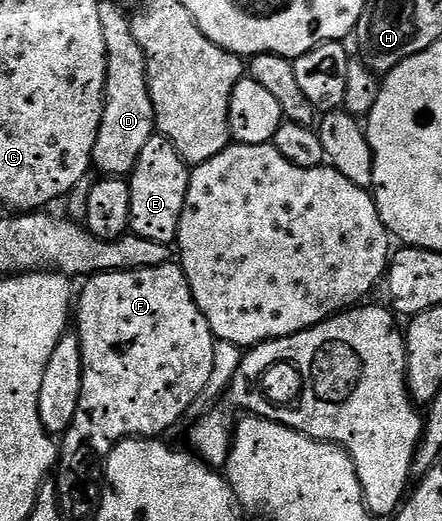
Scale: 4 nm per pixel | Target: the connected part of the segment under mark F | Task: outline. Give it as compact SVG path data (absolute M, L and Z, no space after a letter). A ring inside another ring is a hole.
M174 261L167 262L163 266L158 266L157 268L141 268L140 270L110 270L108 274L93 274L90 275L86 279L87 282L83 286L83 291L78 291L77 294L77 305L73 310L73 326L77 331L79 336L79 343L81 344L81 360L83 361L83 375L81 376L81 396L79 397L79 403L77 404L77 416L73 416L73 425L67 429L67 433L62 435L61 438L61 453L59 455L59 460L57 463L58 473L63 473L63 490L61 486L61 494L68 498L69 501L75 502L79 498L79 490L87 490L91 485L94 484L95 481L100 481L101 471L104 469L105 463L107 461L107 457L111 455L111 450L115 447L118 442L124 442L127 438L159 438L163 436L163 433L166 430L171 430L175 425L178 424L179 421L182 420L183 417L187 414L187 409L190 408L191 405L194 404L195 401L198 400L199 397L202 396L203 393L207 390L207 385L211 382L211 377L214 376L215 370L217 370L217 364L213 360L213 348L215 347L215 343L217 341L215 337L215 333L209 328L209 320L205 320L205 316L199 311L197 308L197 304L193 300L193 292L189 288L189 280L185 276L185 272L183 271L183 267L176 264Z

